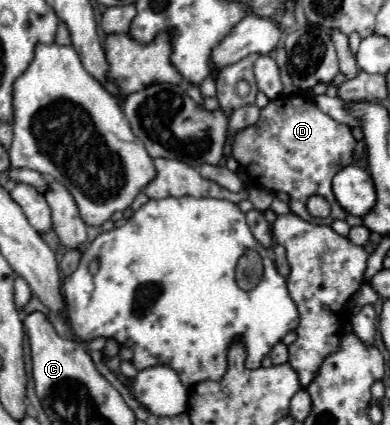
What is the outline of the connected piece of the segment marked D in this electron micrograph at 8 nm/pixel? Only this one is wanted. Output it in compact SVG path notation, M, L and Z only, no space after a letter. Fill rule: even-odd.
M280 95L276 99L272 99L260 113L260 119L256 125L246 127L242 131L236 133L234 137L234 147L232 147L232 157L246 169L246 173L250 175L250 179L260 185L266 187L274 193L284 191L290 195L290 209L300 215L302 219L316 223L316 225L330 225L334 219L346 219L346 211L340 207L340 203L336 201L334 193L332 193L332 177L344 169L346 165L352 163L352 151L354 151L356 139L352 137L352 129L348 125L340 125L338 121L334 121L332 117L328 117L324 111L318 109L316 103L312 103L310 99L302 97L302 95ZM310 195L322 195L332 211L326 219L318 219L312 217L306 209L306 201Z

